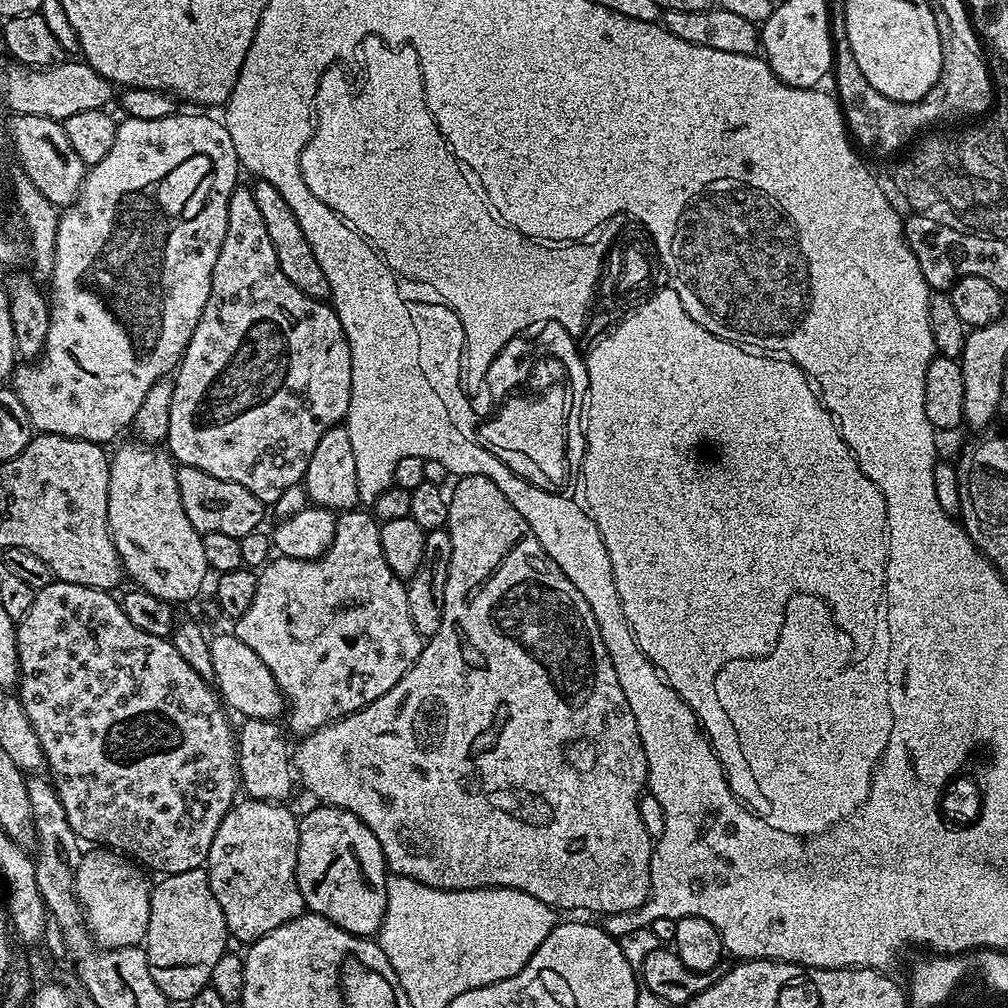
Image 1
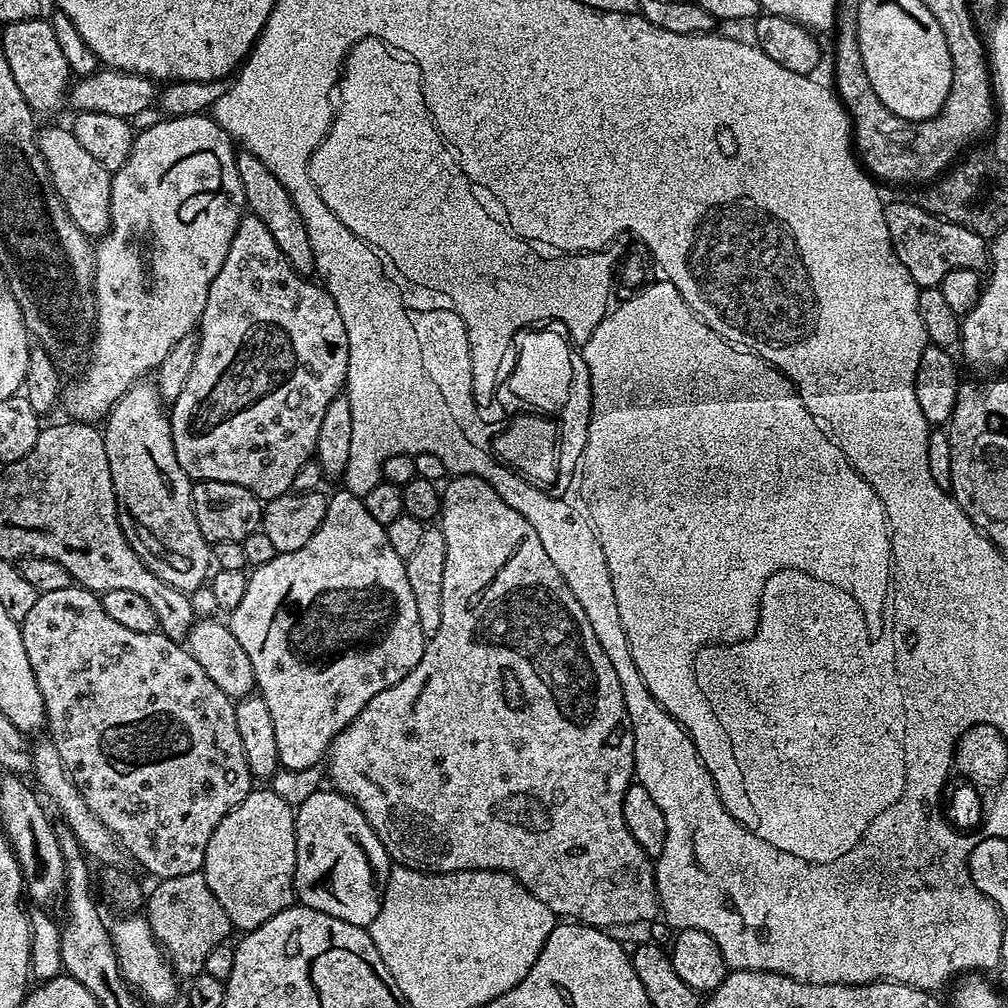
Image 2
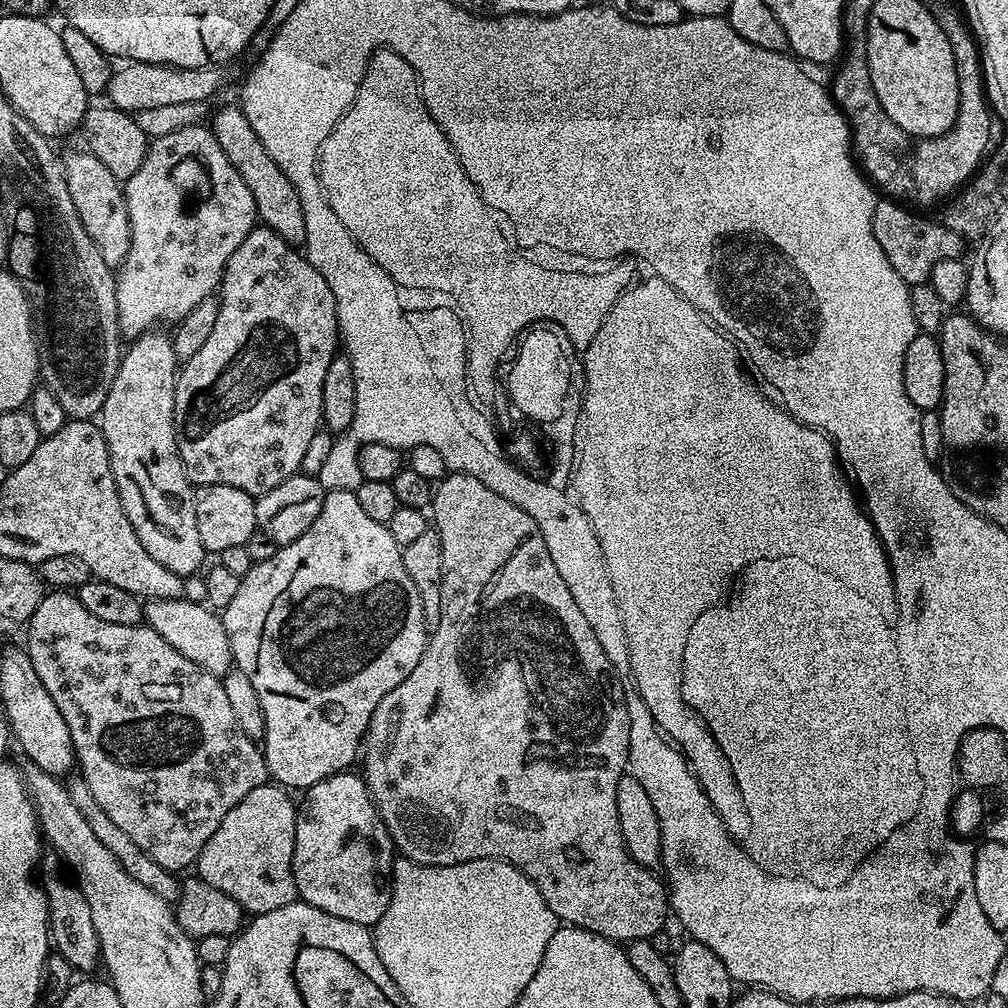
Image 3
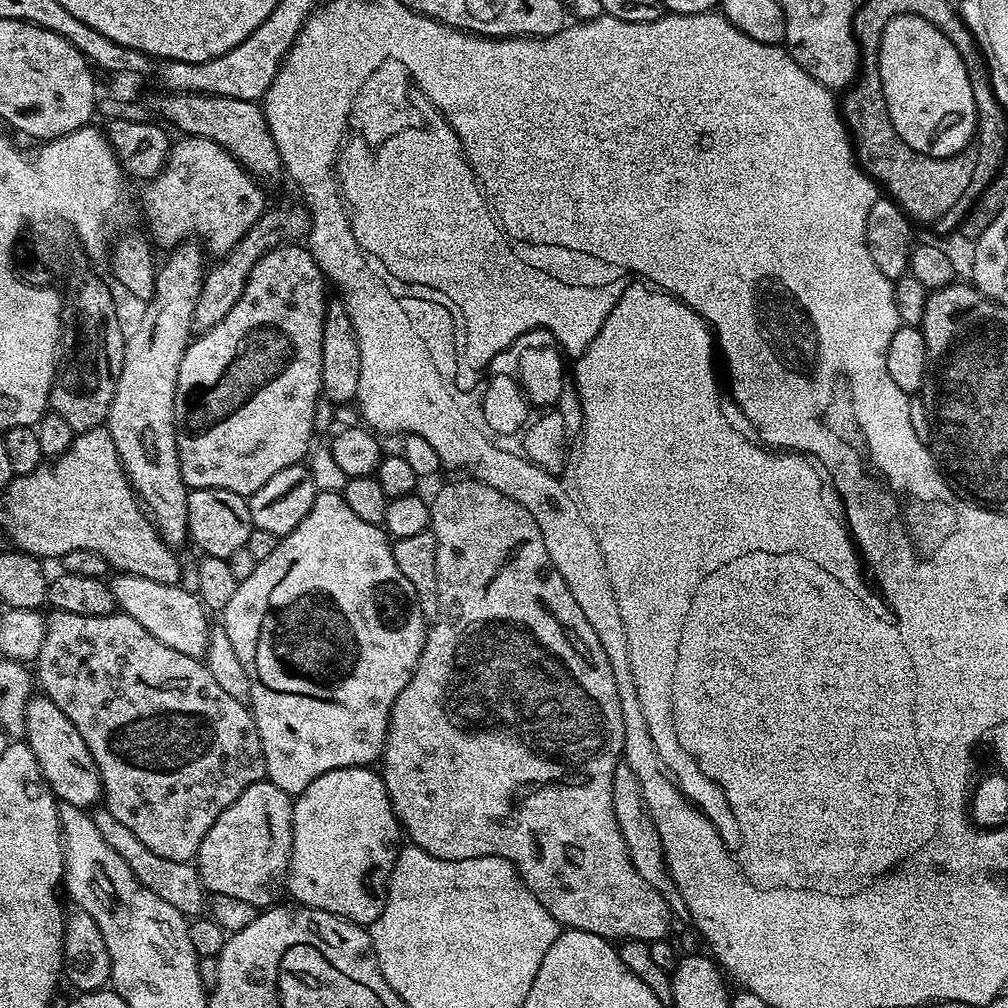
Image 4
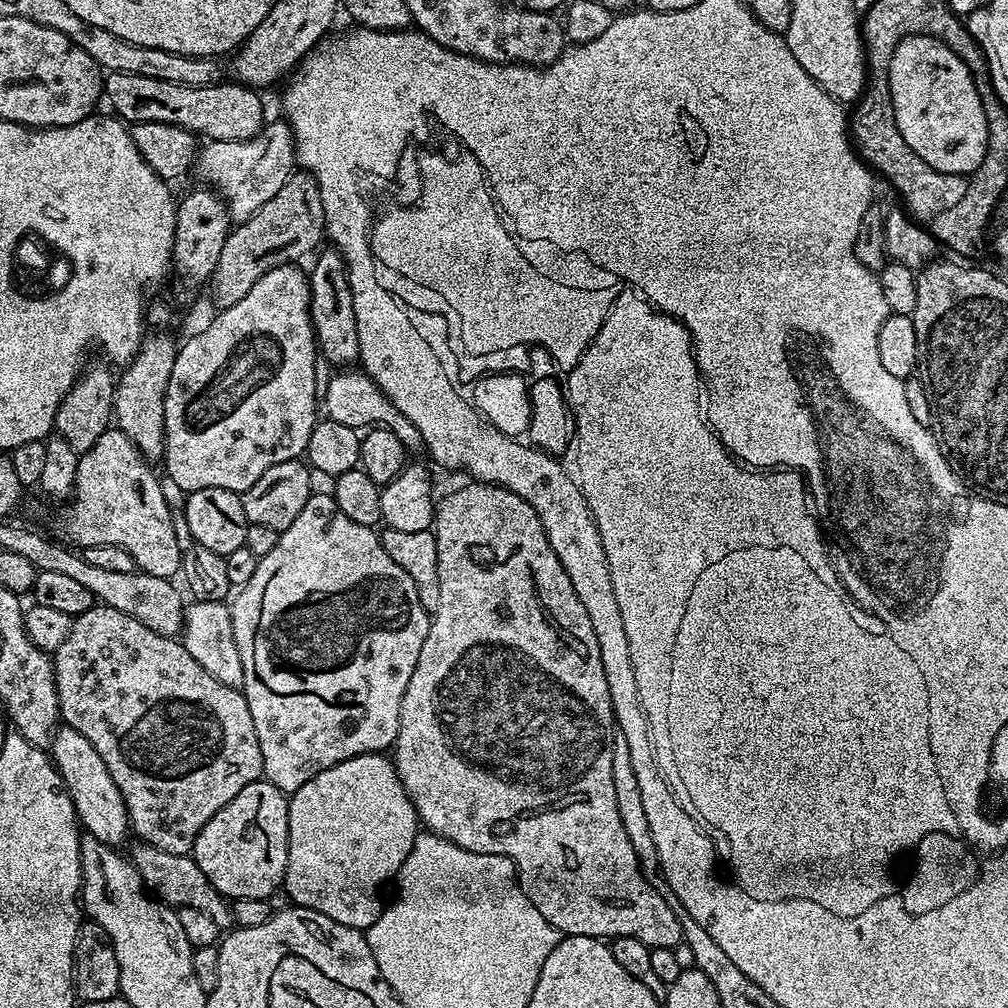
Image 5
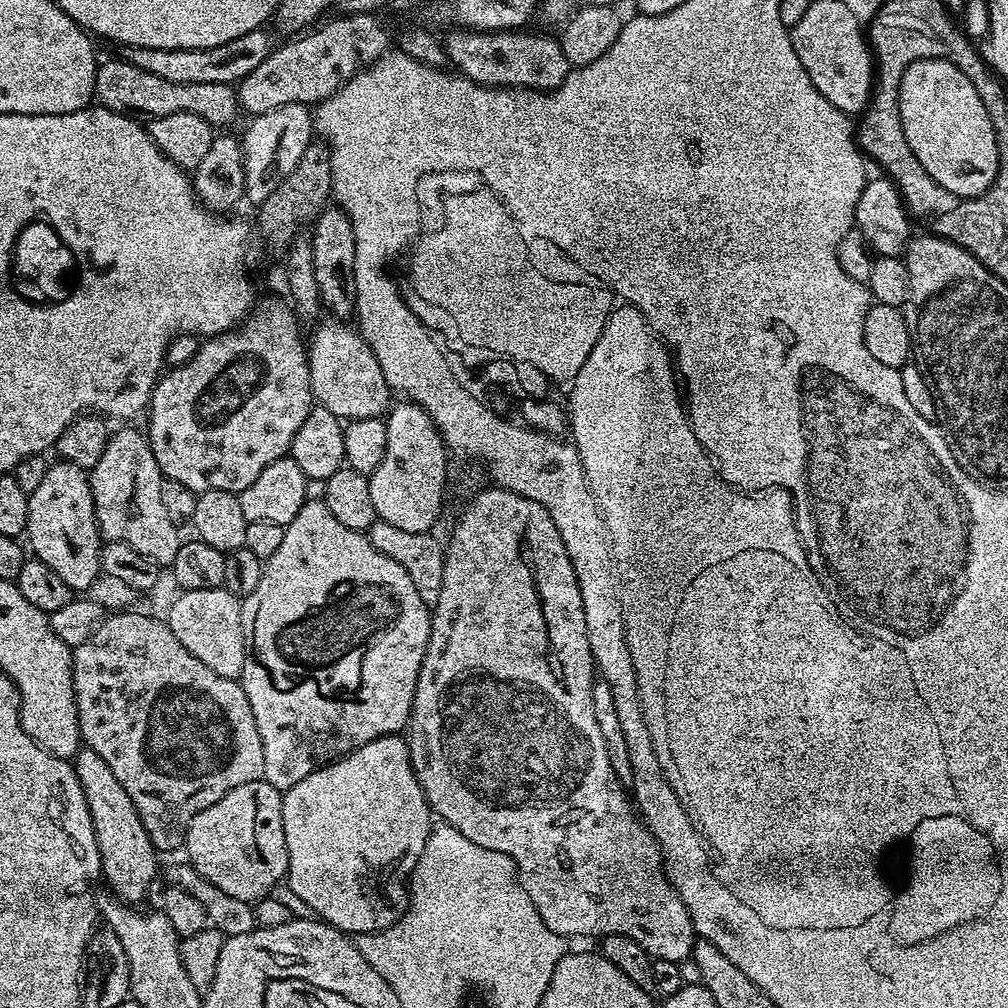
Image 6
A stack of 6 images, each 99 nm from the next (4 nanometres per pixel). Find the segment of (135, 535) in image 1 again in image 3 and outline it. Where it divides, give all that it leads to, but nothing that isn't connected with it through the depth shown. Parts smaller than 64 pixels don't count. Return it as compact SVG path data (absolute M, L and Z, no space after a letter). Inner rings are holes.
M164 330L143 332L129 343L132 344L129 348L127 345L120 357L120 368L110 386L110 394L106 394L98 423L106 438L110 470L118 486L118 498L122 498L122 510L126 510L126 518L130 518L130 526L134 526L138 542L146 546L146 554L150 554L154 562L162 562L162 566L166 566L174 574L188 578L191 577L191 572L201 571L200 563L206 559L206 553L202 538L198 538L194 485L188 479L176 441L174 402L178 361L171 335L167 331L160 331Z

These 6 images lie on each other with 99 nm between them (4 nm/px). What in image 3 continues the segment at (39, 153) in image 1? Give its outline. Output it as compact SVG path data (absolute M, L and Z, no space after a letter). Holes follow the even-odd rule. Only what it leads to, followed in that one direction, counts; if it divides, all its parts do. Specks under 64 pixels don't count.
M79 151L70 153L62 160L70 198L74 198L74 210L78 210L78 218L86 234L90 234L94 246L98 246L98 254L102 254L108 268L116 270L123 264L132 245L130 218L122 184L114 174L110 174L110 170L106 170L106 166L102 166L102 162L98 162L98 158L92 156L91 152Z

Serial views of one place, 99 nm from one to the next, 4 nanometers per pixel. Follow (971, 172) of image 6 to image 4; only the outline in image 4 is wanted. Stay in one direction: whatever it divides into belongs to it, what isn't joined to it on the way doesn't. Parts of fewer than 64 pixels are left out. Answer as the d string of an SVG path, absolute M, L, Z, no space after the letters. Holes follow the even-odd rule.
M910 10L898 16L889 16L880 39L878 74L882 94L888 103L890 122L894 122L894 130L898 130L898 138L902 138L906 146L918 154L946 158L956 156L973 143L976 135L976 96L971 76L954 42L950 42L950 38L946 38L938 26L926 22L926 18L915 16Z

